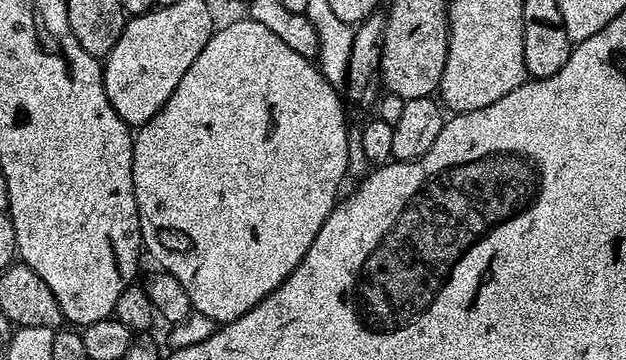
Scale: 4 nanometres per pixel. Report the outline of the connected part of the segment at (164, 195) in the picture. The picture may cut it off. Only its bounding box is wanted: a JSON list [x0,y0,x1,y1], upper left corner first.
[132,16,348,324]

